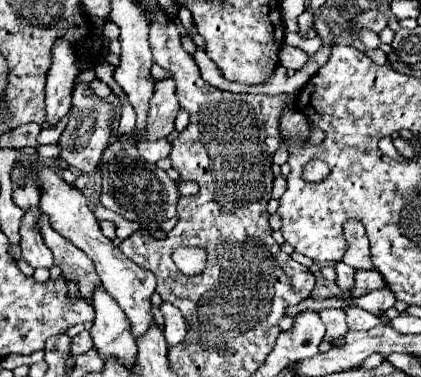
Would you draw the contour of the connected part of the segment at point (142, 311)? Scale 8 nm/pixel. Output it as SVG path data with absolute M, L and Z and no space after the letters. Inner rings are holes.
M33 167L33 169L41 183L43 211L51 217L51 223L55 225L55 229L59 229L59 233L63 233L63 237L71 239L73 245L77 245L79 249L83 249L89 255L103 287L119 303L119 307L127 313L127 319L131 321L133 337L143 335L151 323L151 293L155 291L155 275L147 269L141 269L131 259L127 259L121 253L121 249L115 247L113 241L109 241L101 233L93 211L89 211L87 197L79 189L67 185L53 167Z

